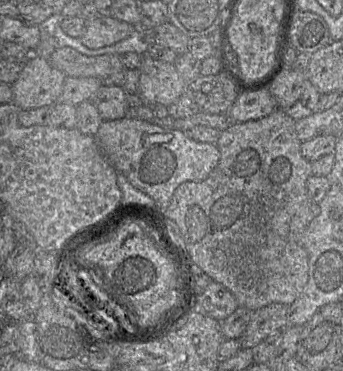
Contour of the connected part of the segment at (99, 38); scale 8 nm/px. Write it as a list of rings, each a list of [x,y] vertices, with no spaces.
[[[113,17],[87,19],[87,29],[81,42],[89,49],[112,46],[136,32],[136,27]]]

